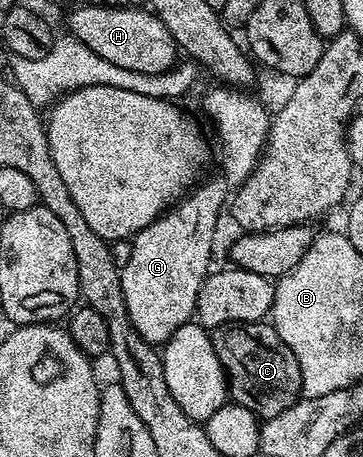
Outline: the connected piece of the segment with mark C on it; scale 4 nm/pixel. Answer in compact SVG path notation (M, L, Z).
M269 321L235 322L231 325L219 326L213 331L214 347L220 364L226 370L229 397L244 408L248 408L260 420L280 416L288 407L297 402L302 392L300 380L300 364L296 364L296 356L292 356L292 348L280 340Z

